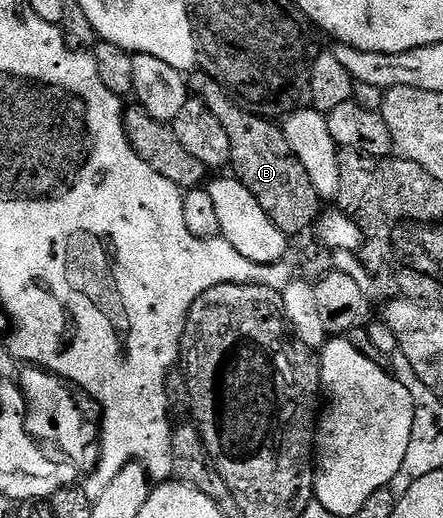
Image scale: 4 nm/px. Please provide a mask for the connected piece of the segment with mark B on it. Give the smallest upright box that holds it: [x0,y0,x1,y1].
[189,73,324,237]

